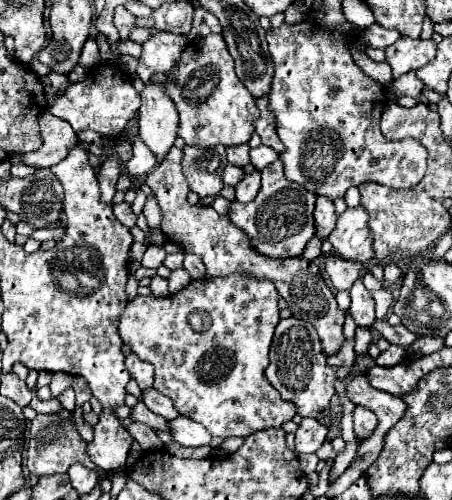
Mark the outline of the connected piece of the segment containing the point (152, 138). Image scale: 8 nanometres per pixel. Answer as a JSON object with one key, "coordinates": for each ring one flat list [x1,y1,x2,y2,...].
{"coordinates":[[146,84,142,90,142,106,138,110,140,118,140,138,156,156,158,162,170,152,176,140,176,106,164,94,162,84]]}

